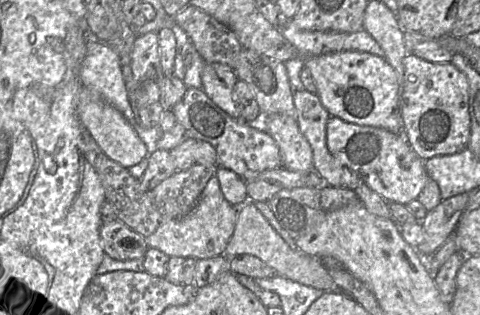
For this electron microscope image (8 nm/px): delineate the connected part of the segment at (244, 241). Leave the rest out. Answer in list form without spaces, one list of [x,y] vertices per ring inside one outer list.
[[[252,201],[246,202],[239,211],[233,235],[222,256],[230,260],[243,254],[258,257],[273,268],[277,275],[292,281],[320,289],[324,292],[340,291],[336,288],[333,278],[320,260],[291,248]]]

